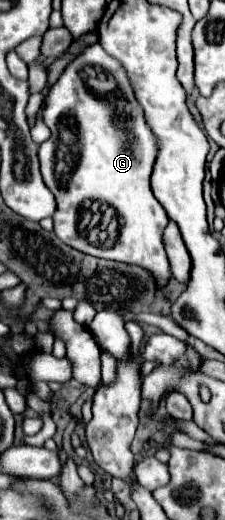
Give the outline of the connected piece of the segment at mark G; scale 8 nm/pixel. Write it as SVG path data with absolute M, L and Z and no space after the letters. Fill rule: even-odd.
M98 43L88 47L50 87L42 111L42 121L52 133L50 139L40 145L38 157L44 183L56 199L56 213L52 217L54 233L66 245L86 255L140 265L154 273L158 285L166 285L170 267L162 245L162 231L168 225L168 215L150 189L150 175L158 155L158 139L154 139L144 119L144 111L134 99L126 69L118 63L118 59L106 55ZM86 65L102 67L113 75L120 96L98 99L92 95L80 77ZM119 99L132 103L130 126L115 116L114 102ZM126 131L134 135L134 143L126 143ZM86 199L90 199L92 211L86 211L80 223L78 209Z

